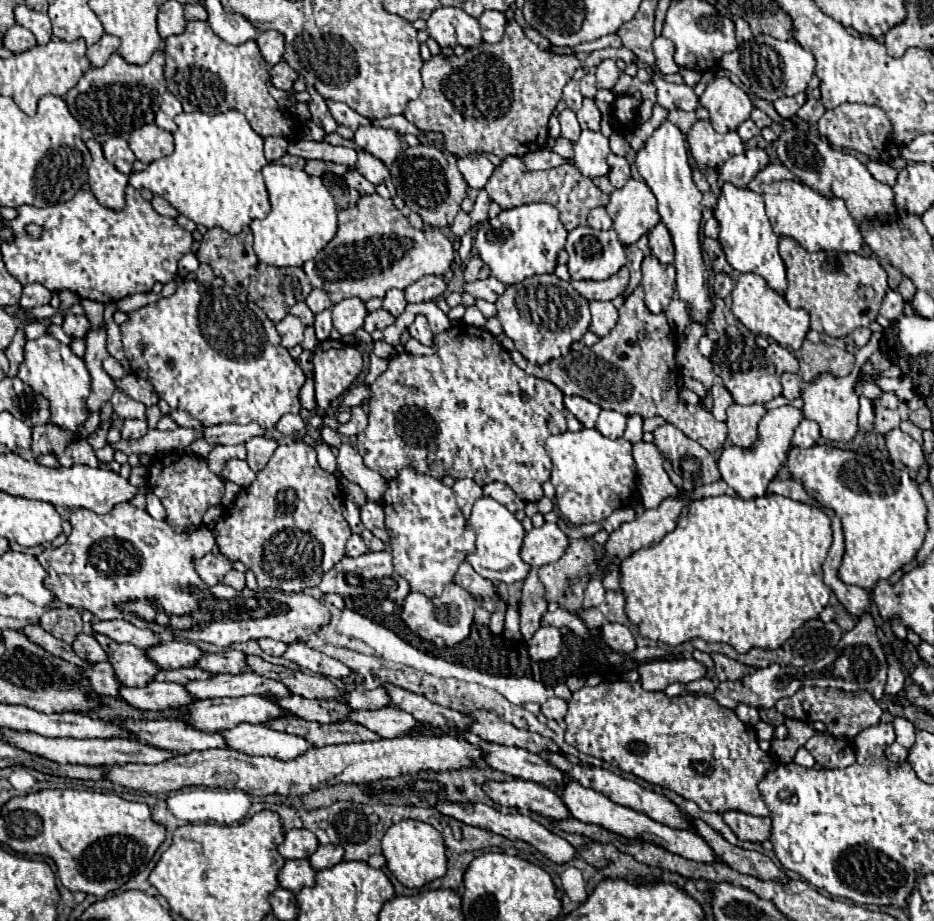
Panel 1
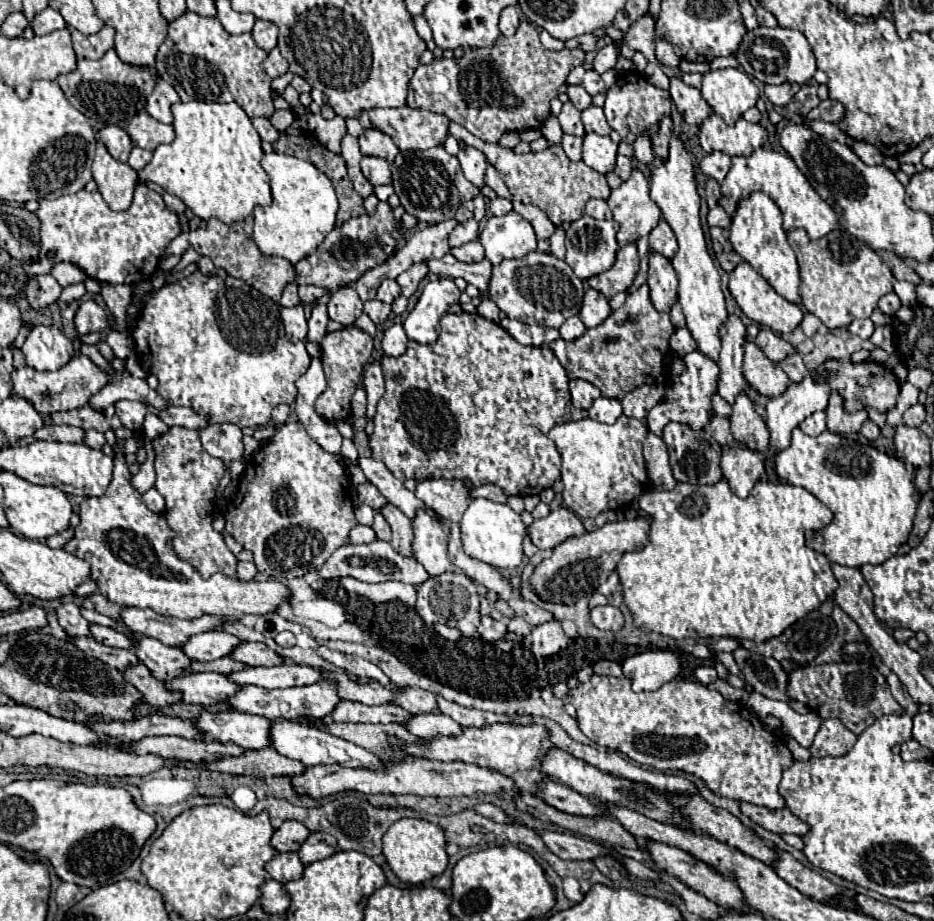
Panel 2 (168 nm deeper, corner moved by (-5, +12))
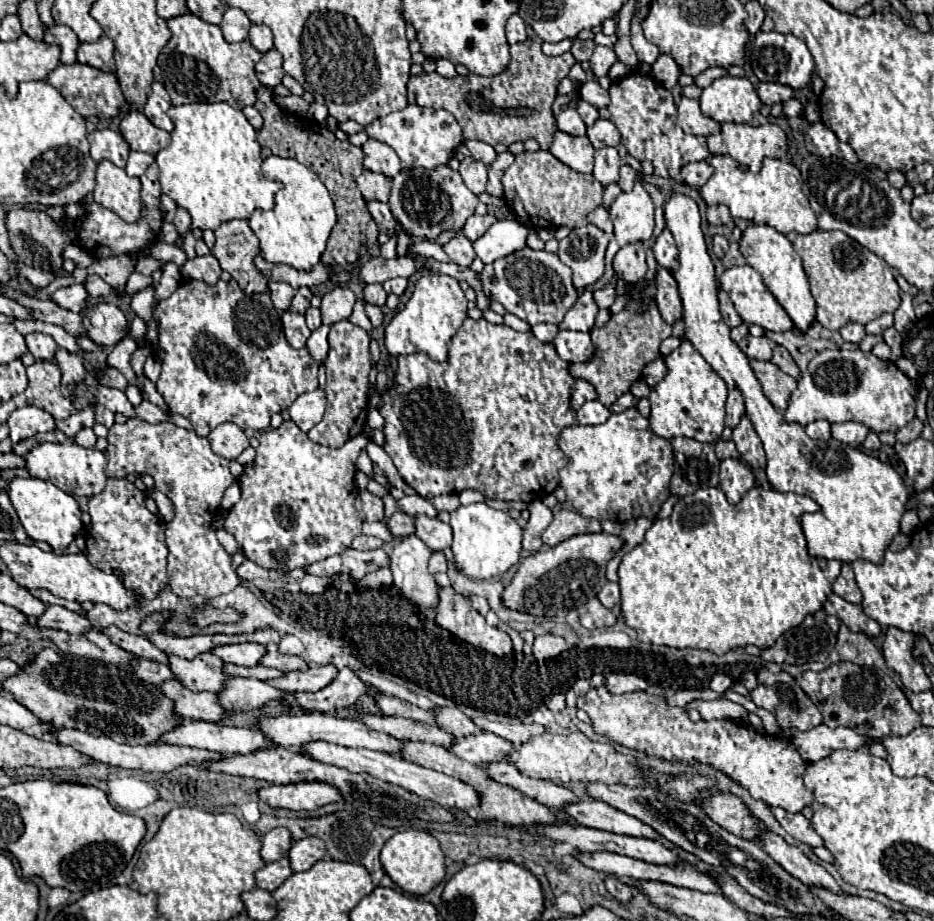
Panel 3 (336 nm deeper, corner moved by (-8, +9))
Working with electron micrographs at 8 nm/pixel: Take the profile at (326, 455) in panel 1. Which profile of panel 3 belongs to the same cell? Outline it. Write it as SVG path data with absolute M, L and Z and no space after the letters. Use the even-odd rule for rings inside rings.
M315 389L315 391L303 393L295 399L293 405L289 407L289 415L297 423L297 427L307 433L315 423L319 423L323 419L325 403L327 403L325 401L325 391Z

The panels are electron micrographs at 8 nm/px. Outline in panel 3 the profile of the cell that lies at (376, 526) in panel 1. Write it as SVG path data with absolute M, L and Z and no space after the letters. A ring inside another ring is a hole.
M409 535L393 545L389 567L393 571L395 587L399 587L407 599L425 609L435 609L439 601L439 585L427 571L429 557L429 547L417 535Z

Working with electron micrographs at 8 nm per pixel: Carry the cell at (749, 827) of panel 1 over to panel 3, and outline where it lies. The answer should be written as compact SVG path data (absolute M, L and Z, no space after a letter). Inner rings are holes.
M775 807L773 813L775 813L777 821L781 823L781 827L787 833L791 833L795 839L799 839L799 841L803 841L803 843L807 843L811 847L823 845L823 839L815 833L813 823L807 817L803 817L801 813L789 813L789 811L781 809L781 807Z

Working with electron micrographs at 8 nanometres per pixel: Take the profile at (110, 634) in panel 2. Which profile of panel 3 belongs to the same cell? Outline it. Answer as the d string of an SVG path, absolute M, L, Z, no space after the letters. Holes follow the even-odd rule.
M107 627L105 629L107 637L113 641L113 643L119 643L119 647L123 647L125 651L131 651L133 655L137 657L143 657L143 659L151 659L151 661L157 661L157 663L169 663L169 657L157 649L147 637L143 635L129 635L125 631L121 631L119 627Z

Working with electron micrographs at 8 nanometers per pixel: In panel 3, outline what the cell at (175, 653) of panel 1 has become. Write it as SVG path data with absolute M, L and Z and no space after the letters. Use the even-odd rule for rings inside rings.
M241 643L241 645L215 647L213 653L217 657L221 657L225 663L243 665L243 667L255 667L255 665L259 665L261 657L265 655L265 647L257 645L257 643Z

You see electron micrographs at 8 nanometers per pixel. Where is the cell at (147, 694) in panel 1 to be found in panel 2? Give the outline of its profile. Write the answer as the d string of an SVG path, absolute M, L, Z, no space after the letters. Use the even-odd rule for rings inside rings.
M216 672L186 674L186 676L176 676L174 680L166 682L166 690L180 692L182 702L202 704L202 706L224 702L238 688L240 688L238 684L232 684L224 674L216 674Z

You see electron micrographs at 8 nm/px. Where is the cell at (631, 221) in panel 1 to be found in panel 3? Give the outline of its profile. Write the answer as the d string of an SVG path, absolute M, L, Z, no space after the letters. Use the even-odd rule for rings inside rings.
M635 181L633 191L621 193L615 199L609 215L615 225L615 239L621 247L635 241L647 241L653 235L653 201L641 181Z

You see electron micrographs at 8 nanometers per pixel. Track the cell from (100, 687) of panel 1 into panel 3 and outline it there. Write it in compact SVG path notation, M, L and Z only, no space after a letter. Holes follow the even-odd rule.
M179 681L175 683L163 683L161 691L173 699L177 715L191 719L191 721L207 721L207 723L219 723L229 713L223 709L217 693L201 691L193 693L191 689L183 687Z

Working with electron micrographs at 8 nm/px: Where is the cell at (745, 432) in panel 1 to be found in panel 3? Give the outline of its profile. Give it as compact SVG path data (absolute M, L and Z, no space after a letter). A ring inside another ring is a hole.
M747 417L741 419L741 423L733 429L733 443L737 447L737 451L741 453L741 459L751 467L751 469L759 469L765 467L767 459L765 459L765 451L761 445L761 439L757 437L755 429L751 427L751 421Z

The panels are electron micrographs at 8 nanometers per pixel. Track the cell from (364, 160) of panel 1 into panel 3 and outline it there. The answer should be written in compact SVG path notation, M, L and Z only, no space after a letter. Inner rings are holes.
M363 171L357 179L357 187L365 201L377 199L377 201L387 203L389 191L391 191L391 181L385 175L375 175L371 171Z

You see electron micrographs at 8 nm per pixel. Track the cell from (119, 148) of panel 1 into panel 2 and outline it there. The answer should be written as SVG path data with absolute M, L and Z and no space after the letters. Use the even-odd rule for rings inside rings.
M108 124L108 126L104 126L104 128L98 132L98 136L100 136L100 140L104 142L104 146L108 148L108 152L110 152L116 160L128 162L128 156L130 156L130 152L132 152L134 144L132 144L132 140L130 140L130 136L128 136L126 130L122 130L122 128L114 126L114 124Z

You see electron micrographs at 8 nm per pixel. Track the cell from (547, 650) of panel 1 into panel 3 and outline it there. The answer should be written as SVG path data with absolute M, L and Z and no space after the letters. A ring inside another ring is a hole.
M541 635L541 637L535 637L535 643L533 643L533 655L537 661L547 661L547 659L553 659L557 657L559 653L563 653L567 649L567 643L563 637L557 637L557 635Z

